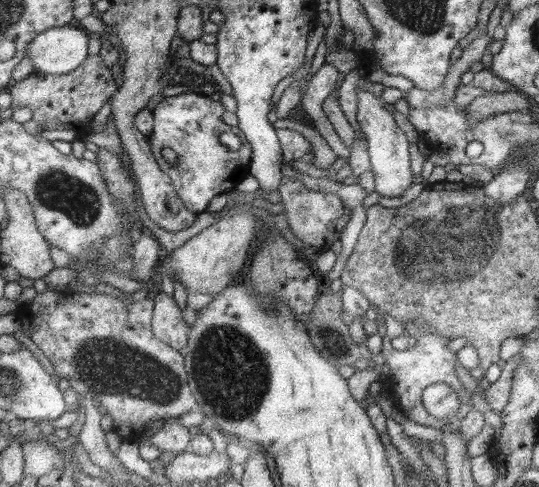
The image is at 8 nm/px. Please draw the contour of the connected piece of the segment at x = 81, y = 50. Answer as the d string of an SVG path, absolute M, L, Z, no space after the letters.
M79 25L55 27L37 36L26 52L36 72L64 75L87 58L89 36Z

